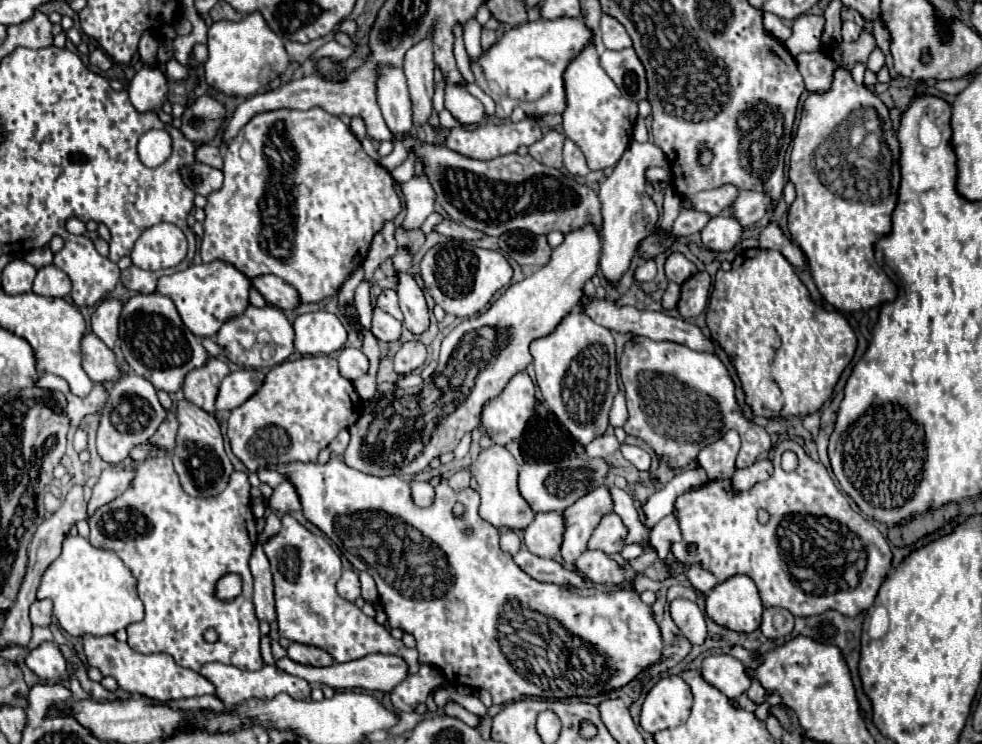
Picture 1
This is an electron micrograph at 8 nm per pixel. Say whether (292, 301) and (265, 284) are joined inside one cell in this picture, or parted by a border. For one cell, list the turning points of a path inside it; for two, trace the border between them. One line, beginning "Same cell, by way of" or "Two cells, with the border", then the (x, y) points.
Same cell, by way of (280, 288)

